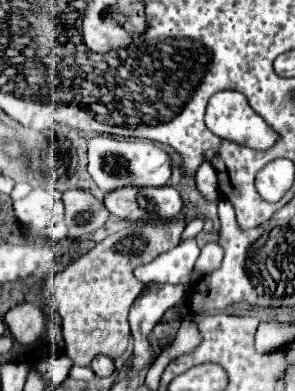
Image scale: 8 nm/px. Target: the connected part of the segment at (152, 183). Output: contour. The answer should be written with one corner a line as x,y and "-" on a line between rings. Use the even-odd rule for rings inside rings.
93,135
87,139
87,169
103,193
117,187
161,187
171,177
171,157
151,141
125,141
115,135

